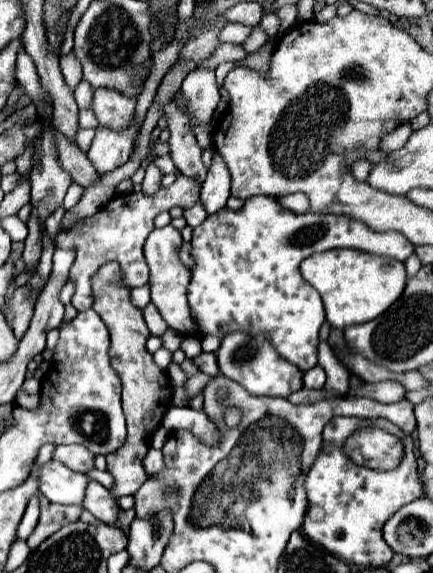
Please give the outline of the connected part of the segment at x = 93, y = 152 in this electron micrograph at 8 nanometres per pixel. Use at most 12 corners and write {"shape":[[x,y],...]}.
{"shape":[[140,124],[96,128],[88,158],[98,174],[130,158]]}

